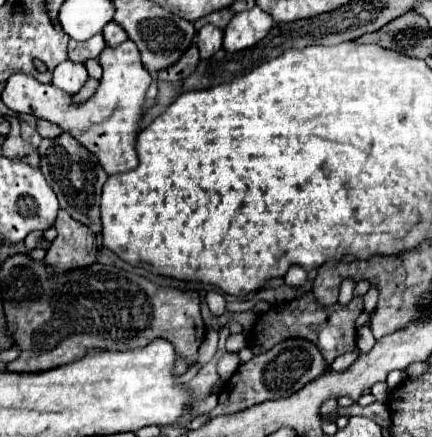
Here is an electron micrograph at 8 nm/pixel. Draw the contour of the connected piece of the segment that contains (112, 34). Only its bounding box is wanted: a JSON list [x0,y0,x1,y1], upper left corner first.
[102,22,128,46]

